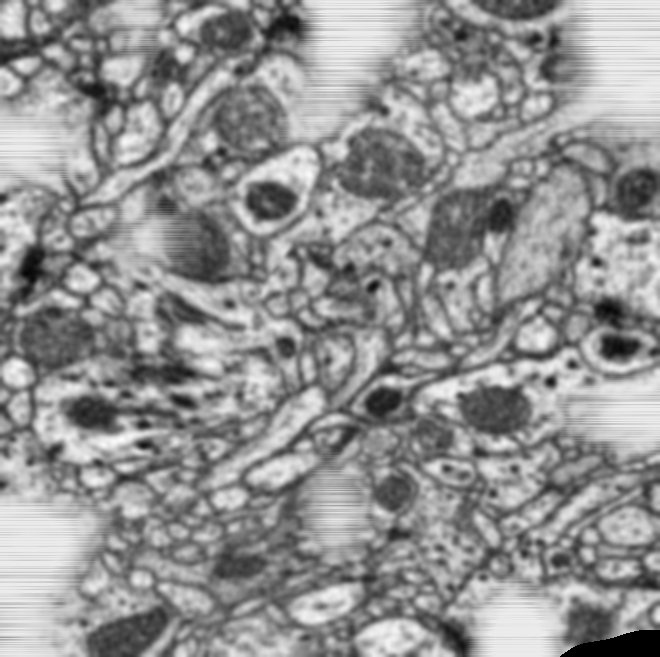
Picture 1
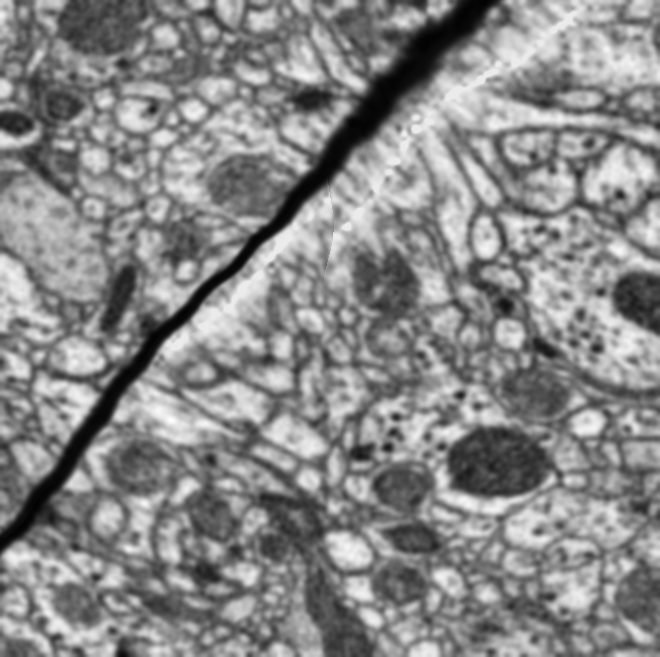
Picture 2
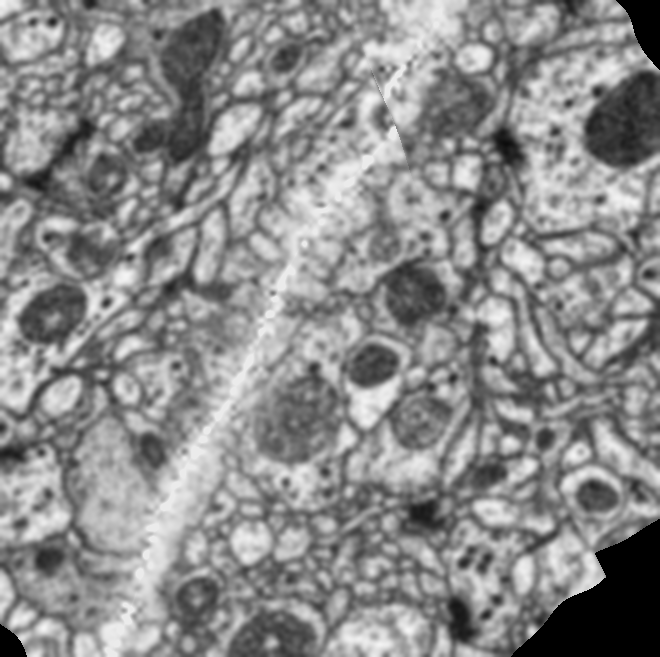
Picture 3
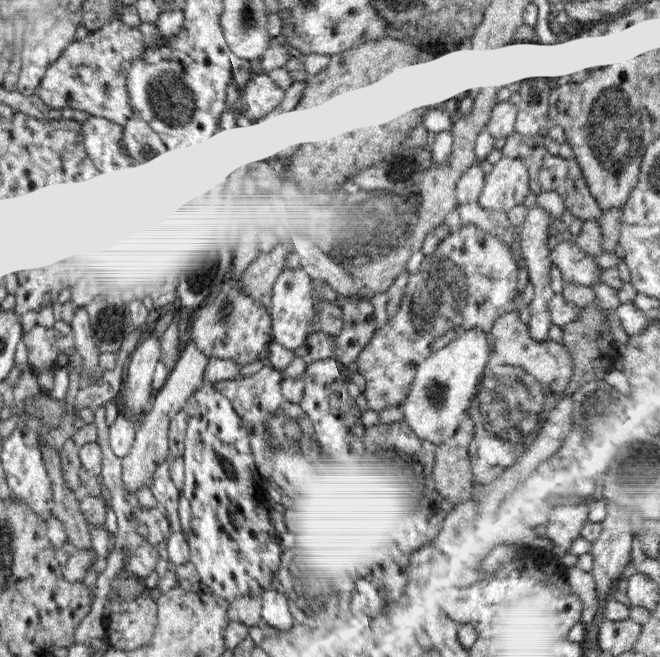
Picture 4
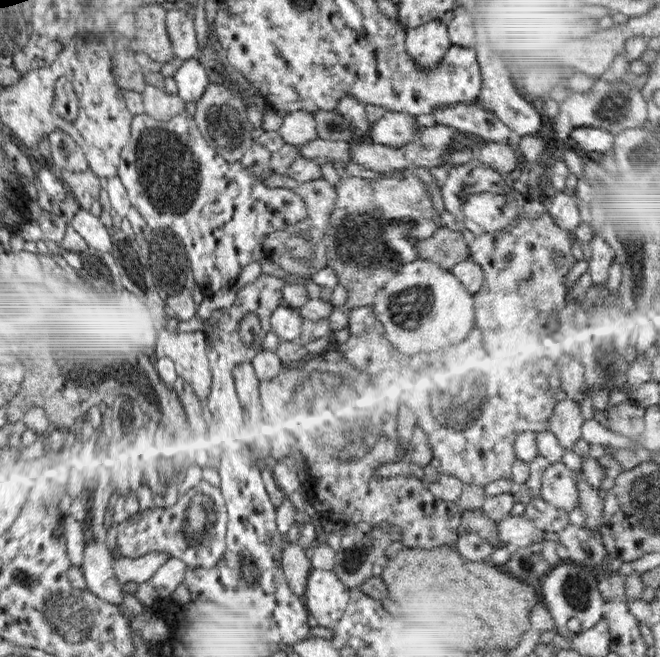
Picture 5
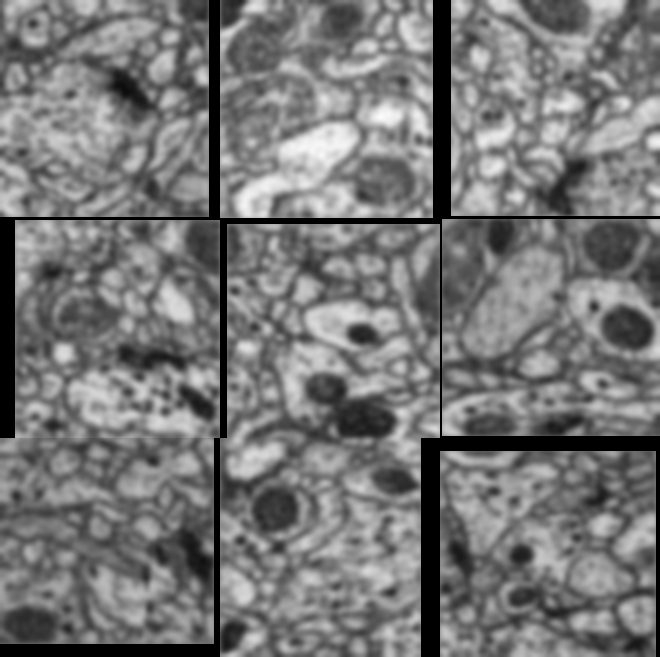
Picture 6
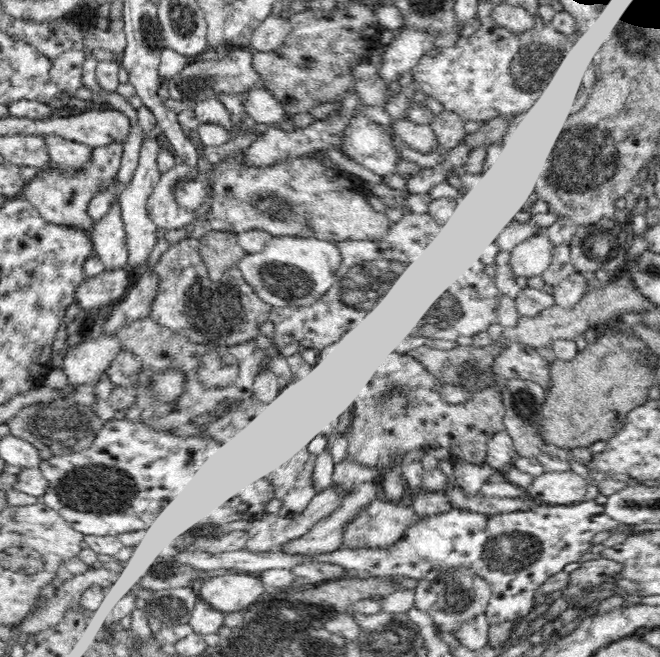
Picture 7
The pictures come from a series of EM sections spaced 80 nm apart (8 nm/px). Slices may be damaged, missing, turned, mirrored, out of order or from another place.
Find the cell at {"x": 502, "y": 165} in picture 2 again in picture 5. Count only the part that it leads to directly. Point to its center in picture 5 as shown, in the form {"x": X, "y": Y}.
{"x": 426, "y": 45}

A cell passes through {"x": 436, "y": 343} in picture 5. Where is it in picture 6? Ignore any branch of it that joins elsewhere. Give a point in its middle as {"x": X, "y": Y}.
{"x": 298, "y": 163}

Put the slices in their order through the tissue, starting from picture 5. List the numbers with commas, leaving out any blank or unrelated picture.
5, 2, 7, 3, 1, 4, 6

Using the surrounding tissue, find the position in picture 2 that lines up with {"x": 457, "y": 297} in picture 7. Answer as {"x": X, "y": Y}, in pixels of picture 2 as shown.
{"x": 219, "y": 162}

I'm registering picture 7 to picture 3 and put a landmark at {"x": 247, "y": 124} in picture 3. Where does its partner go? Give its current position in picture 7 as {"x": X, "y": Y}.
{"x": 225, "y": 584}

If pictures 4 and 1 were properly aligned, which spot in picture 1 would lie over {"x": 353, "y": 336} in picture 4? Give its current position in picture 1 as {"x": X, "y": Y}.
{"x": 354, "y": 246}

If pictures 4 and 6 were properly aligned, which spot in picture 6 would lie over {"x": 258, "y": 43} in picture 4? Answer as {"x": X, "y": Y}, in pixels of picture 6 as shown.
{"x": 597, "y": 371}

